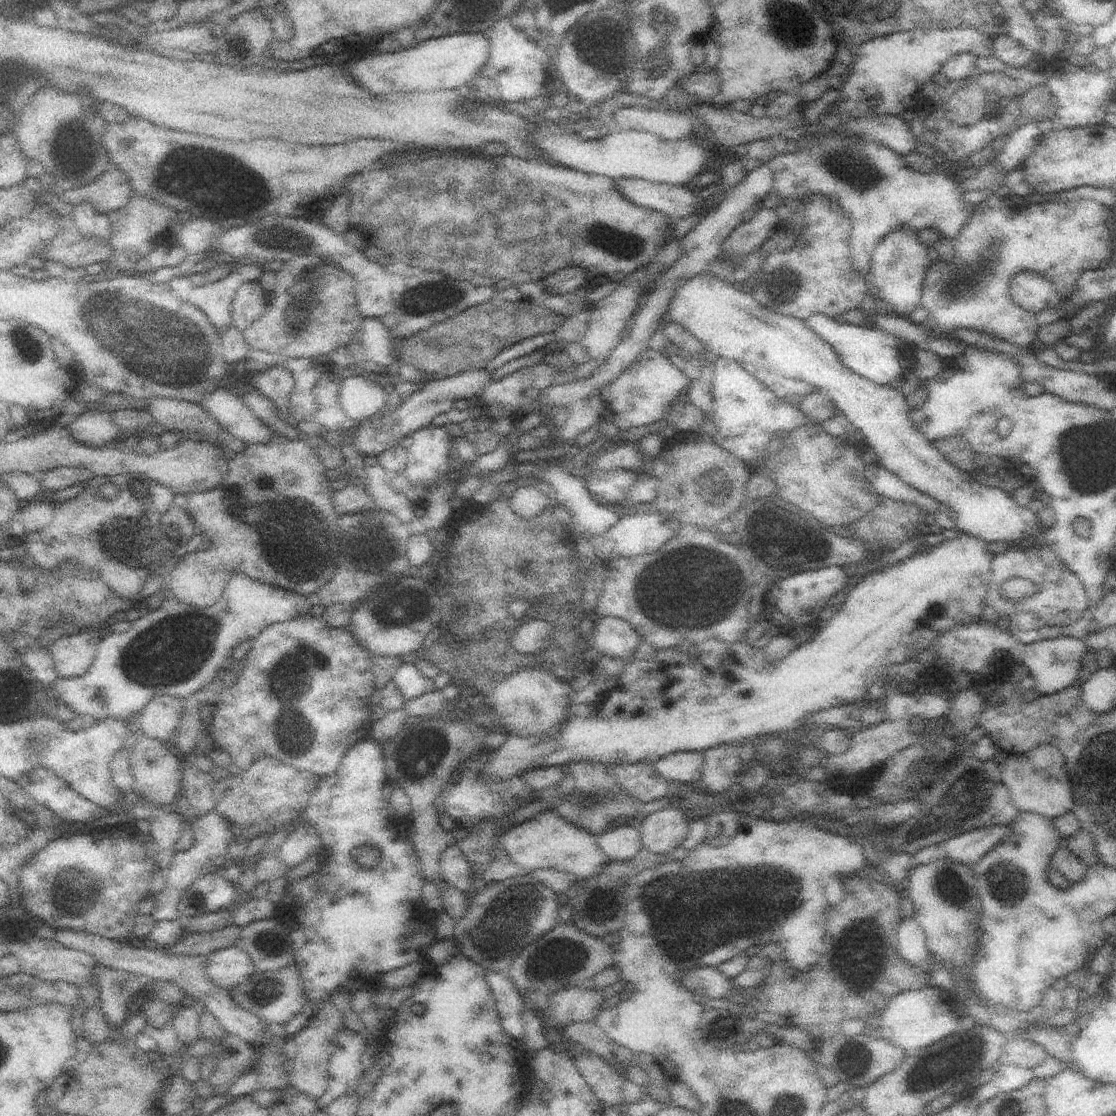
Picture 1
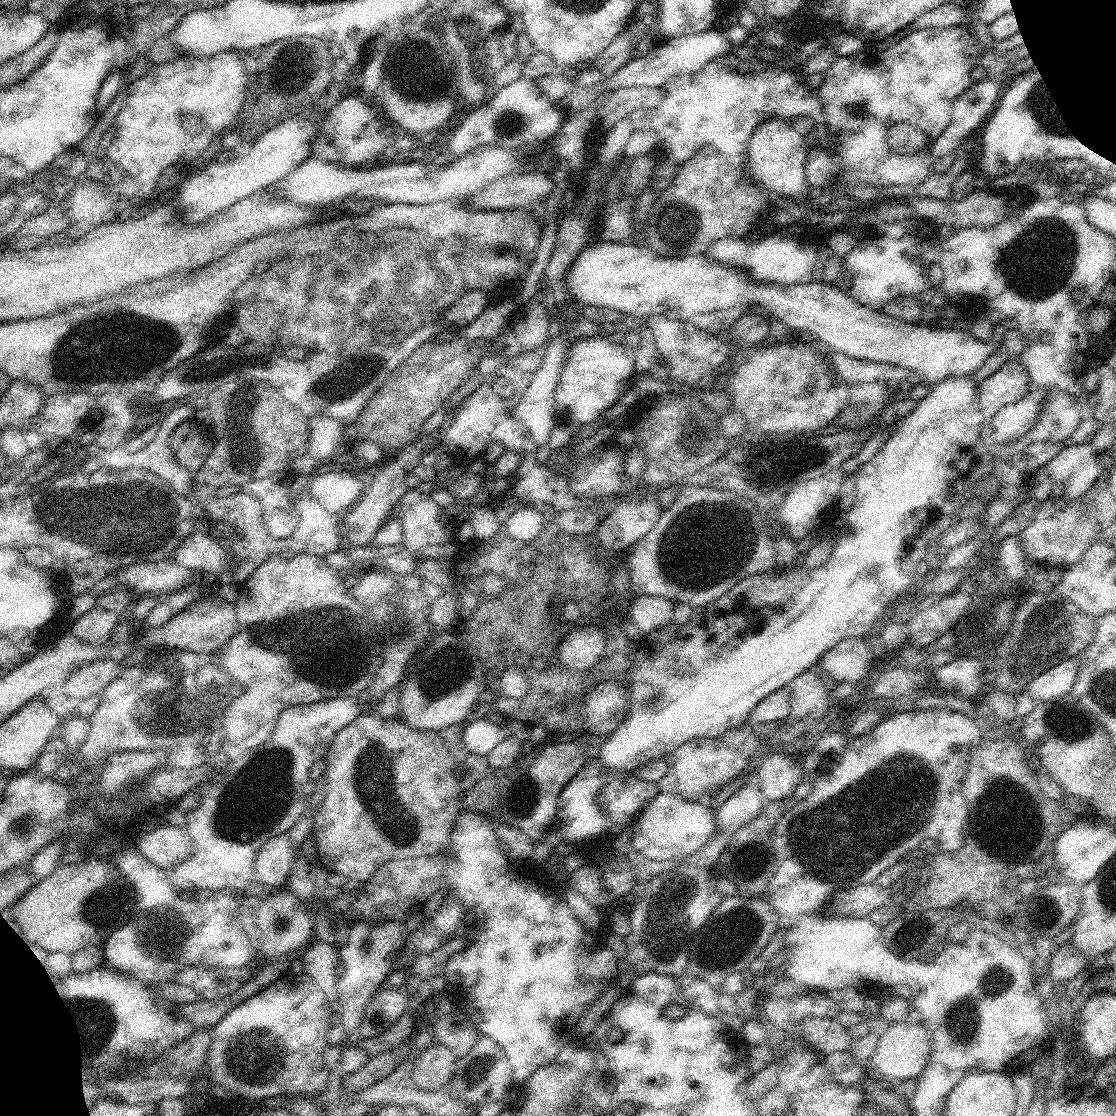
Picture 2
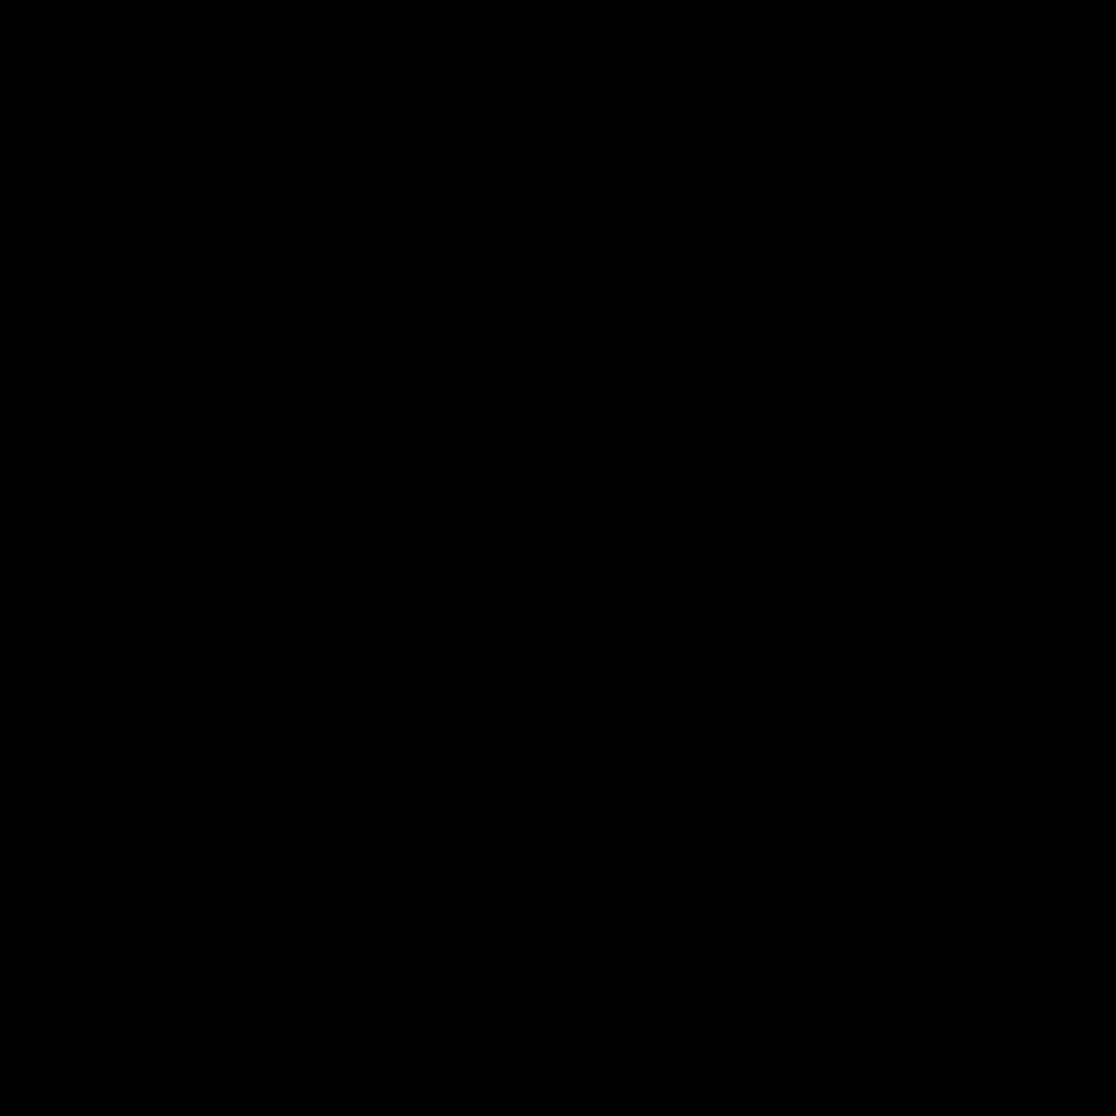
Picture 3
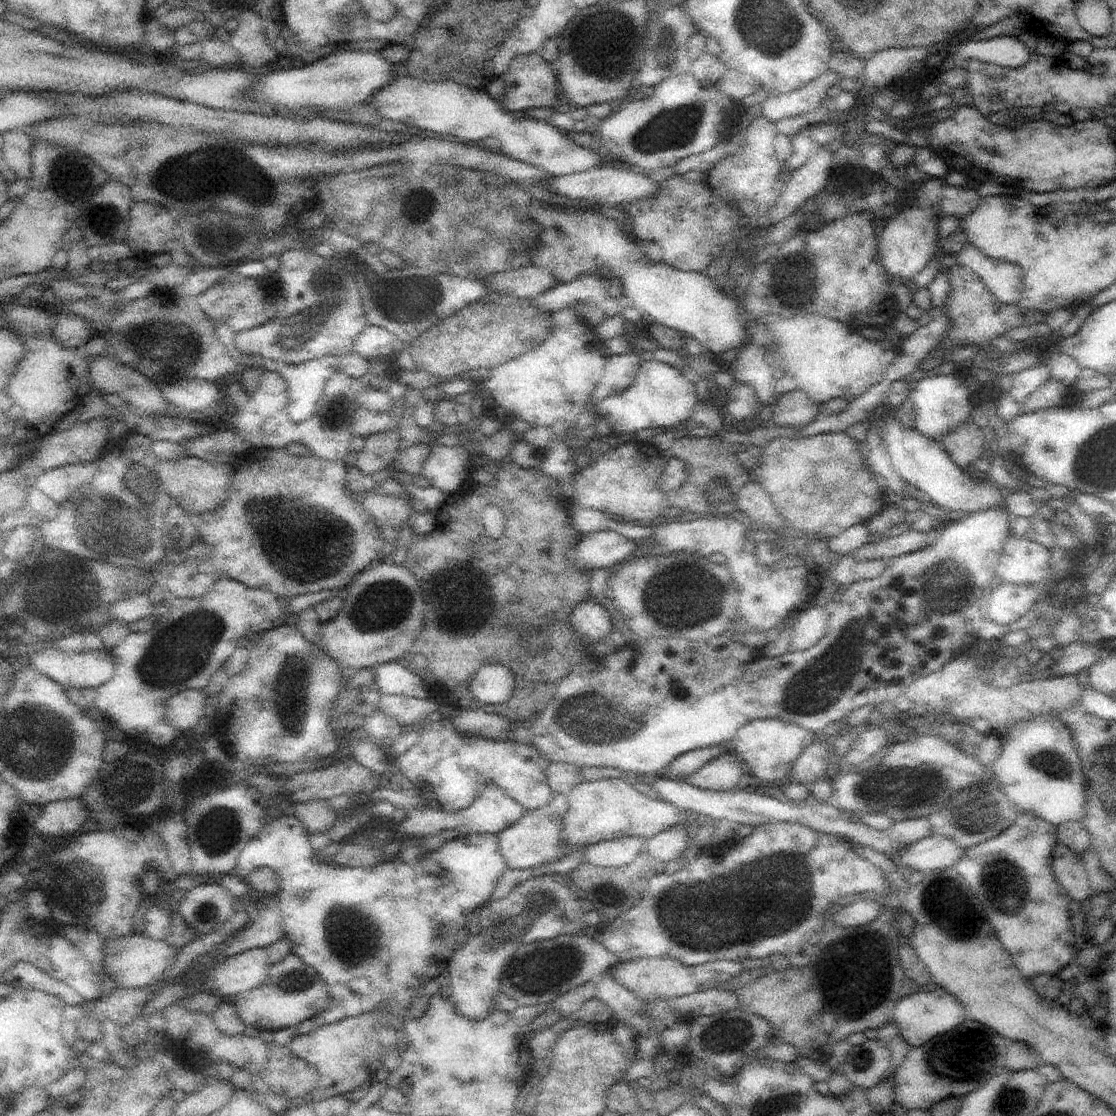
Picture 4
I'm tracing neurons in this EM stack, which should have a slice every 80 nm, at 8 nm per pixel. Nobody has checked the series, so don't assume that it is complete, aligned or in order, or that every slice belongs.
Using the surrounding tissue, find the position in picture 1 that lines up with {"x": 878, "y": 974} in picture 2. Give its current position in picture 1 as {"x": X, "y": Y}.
{"x": 680, "y": 1053}

